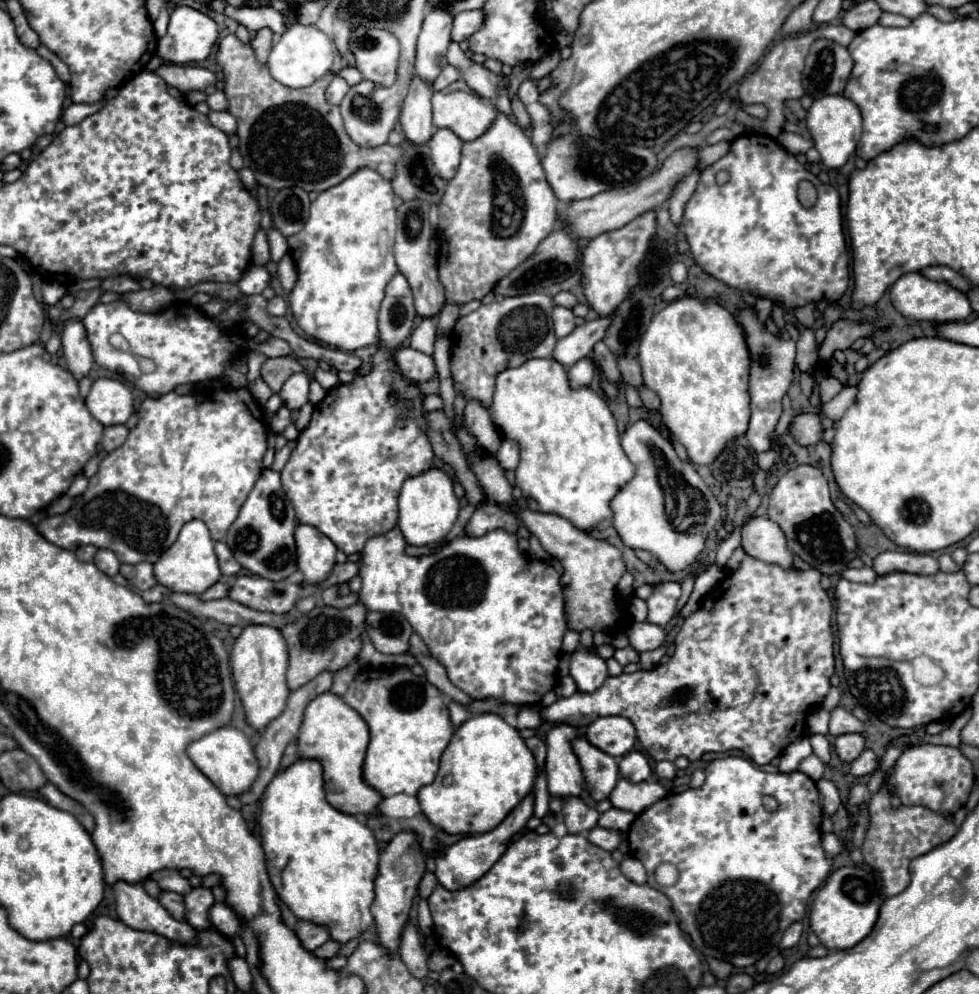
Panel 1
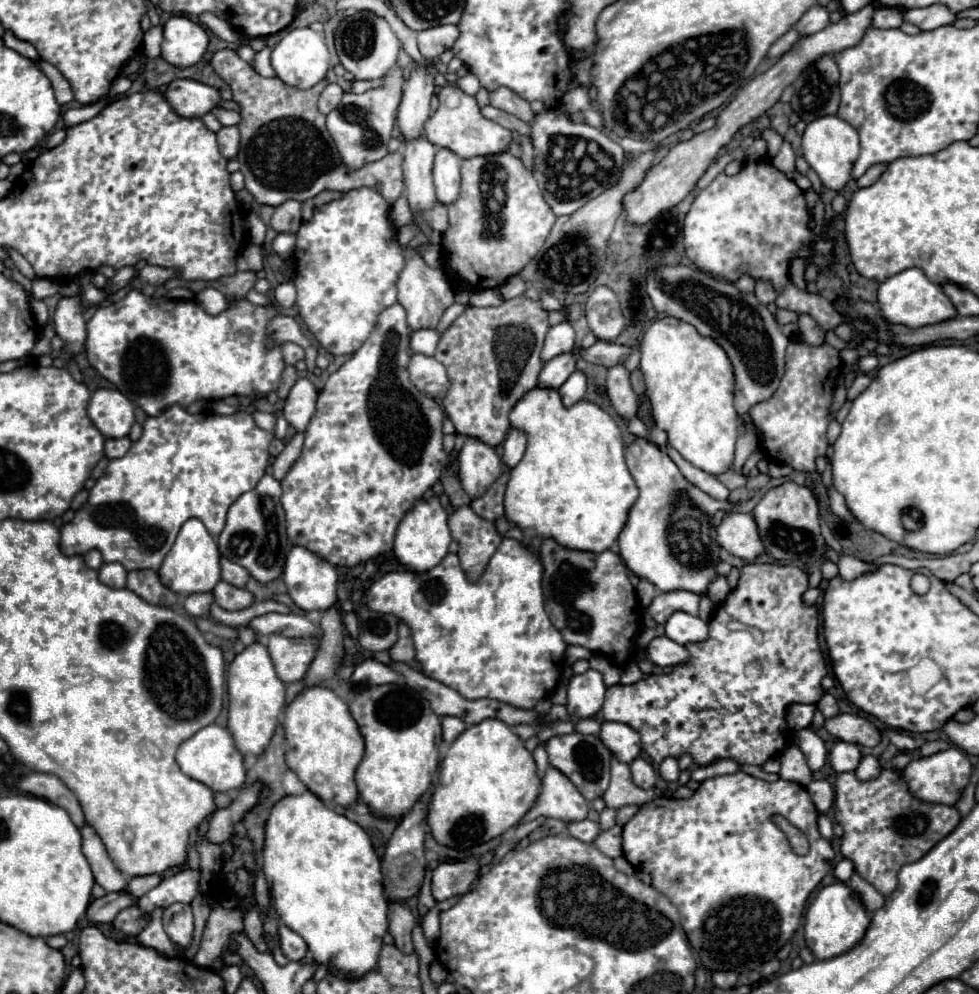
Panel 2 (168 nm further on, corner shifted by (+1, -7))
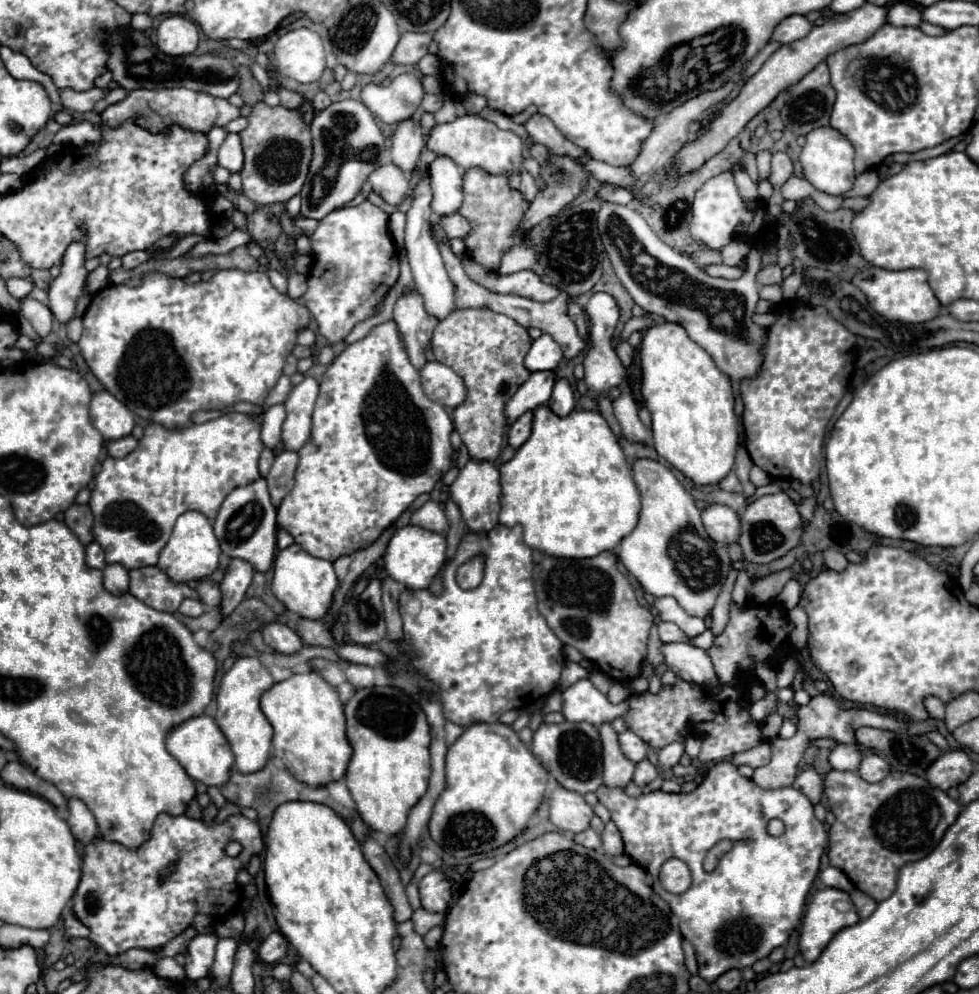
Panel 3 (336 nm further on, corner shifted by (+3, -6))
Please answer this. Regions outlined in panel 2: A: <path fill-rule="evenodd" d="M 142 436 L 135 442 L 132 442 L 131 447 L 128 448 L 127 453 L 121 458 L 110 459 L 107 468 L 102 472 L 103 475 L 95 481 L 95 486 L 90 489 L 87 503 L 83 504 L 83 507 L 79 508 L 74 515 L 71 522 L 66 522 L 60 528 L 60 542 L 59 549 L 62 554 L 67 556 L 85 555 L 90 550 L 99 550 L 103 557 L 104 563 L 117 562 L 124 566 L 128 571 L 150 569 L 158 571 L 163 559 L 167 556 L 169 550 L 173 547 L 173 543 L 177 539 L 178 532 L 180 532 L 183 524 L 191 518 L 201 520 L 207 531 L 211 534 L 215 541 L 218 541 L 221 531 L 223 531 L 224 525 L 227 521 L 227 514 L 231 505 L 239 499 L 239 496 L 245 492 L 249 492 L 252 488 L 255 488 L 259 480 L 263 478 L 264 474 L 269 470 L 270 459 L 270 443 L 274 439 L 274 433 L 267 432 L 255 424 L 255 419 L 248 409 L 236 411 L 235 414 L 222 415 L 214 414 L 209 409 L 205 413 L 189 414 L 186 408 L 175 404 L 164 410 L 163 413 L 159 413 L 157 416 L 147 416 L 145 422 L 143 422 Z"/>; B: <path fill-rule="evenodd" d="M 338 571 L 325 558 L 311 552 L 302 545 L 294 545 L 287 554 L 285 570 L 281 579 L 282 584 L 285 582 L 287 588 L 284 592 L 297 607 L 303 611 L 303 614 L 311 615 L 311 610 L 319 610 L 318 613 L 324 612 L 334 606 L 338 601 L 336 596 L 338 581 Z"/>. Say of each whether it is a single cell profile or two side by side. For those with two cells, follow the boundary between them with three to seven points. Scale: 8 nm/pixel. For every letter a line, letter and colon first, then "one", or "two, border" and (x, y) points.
A: one
B: one

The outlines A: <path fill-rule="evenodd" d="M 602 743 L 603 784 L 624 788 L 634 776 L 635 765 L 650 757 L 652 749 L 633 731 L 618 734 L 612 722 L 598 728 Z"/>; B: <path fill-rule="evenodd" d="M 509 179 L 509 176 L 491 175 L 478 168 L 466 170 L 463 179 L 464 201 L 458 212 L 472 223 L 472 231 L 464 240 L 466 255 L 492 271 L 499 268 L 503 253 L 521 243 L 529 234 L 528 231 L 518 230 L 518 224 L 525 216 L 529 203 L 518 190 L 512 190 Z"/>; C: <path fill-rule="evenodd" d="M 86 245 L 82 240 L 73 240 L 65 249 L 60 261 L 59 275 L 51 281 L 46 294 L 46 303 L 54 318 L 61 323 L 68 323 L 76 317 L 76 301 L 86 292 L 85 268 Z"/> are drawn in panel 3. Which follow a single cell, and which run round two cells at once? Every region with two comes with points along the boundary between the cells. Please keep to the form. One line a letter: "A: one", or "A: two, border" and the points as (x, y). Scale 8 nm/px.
A: two, border (619, 734), (617, 740), (620, 750), (636, 763)
B: one
C: one

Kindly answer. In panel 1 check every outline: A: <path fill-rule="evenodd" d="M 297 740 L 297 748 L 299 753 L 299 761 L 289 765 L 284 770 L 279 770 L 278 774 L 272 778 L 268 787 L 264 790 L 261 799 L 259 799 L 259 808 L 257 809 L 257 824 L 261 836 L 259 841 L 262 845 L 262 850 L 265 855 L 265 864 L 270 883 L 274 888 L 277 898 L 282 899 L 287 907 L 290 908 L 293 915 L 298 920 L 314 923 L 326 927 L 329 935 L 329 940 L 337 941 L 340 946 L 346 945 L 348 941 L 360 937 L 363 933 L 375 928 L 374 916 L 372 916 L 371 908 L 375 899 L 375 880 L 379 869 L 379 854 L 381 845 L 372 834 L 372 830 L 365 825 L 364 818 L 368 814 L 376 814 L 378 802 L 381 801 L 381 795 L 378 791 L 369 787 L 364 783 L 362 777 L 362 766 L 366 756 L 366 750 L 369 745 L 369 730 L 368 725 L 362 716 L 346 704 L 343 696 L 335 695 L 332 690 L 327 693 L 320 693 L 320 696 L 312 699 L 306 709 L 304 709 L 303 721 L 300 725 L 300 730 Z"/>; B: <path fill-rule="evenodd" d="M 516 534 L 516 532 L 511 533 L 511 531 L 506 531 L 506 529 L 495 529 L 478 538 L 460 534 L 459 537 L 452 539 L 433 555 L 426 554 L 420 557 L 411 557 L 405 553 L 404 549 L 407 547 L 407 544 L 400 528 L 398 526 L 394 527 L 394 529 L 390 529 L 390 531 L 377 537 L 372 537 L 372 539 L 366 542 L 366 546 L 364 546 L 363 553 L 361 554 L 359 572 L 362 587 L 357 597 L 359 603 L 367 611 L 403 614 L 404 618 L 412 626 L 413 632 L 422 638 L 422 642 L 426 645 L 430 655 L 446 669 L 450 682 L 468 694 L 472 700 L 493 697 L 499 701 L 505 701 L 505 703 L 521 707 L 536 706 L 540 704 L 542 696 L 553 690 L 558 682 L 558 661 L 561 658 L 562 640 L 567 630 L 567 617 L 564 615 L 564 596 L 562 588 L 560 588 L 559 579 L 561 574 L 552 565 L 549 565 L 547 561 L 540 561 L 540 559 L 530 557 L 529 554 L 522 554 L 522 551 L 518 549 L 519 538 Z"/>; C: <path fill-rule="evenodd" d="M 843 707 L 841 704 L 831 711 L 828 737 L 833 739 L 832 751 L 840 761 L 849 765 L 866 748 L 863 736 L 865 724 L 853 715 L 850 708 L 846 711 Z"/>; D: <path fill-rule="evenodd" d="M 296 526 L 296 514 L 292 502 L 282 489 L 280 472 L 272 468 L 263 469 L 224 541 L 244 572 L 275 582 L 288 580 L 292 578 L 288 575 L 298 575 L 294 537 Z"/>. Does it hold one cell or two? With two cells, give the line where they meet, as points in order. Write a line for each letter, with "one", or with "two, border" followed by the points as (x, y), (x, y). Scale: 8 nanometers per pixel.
A: two, border (299, 759), (313, 758), (320, 764), (325, 798), (333, 806), (341, 812), (362, 817)
B: one
C: two, border (862, 734), (847, 732), (838, 734), (833, 739)
D: one

